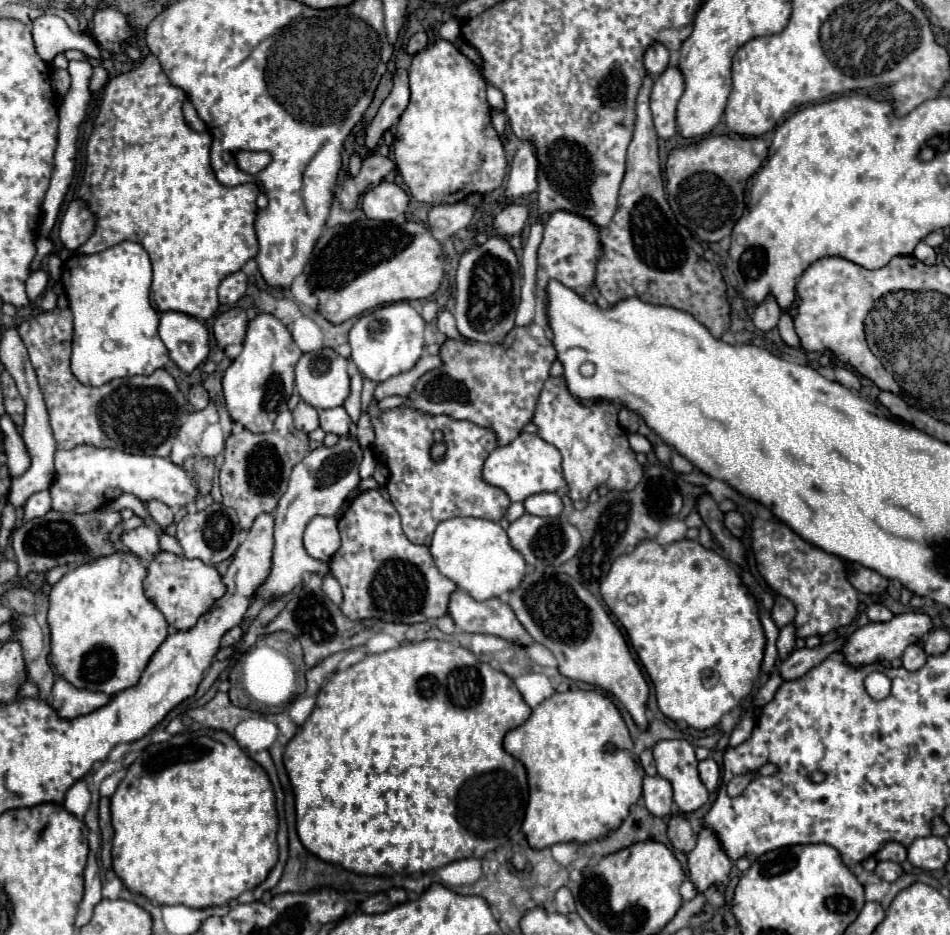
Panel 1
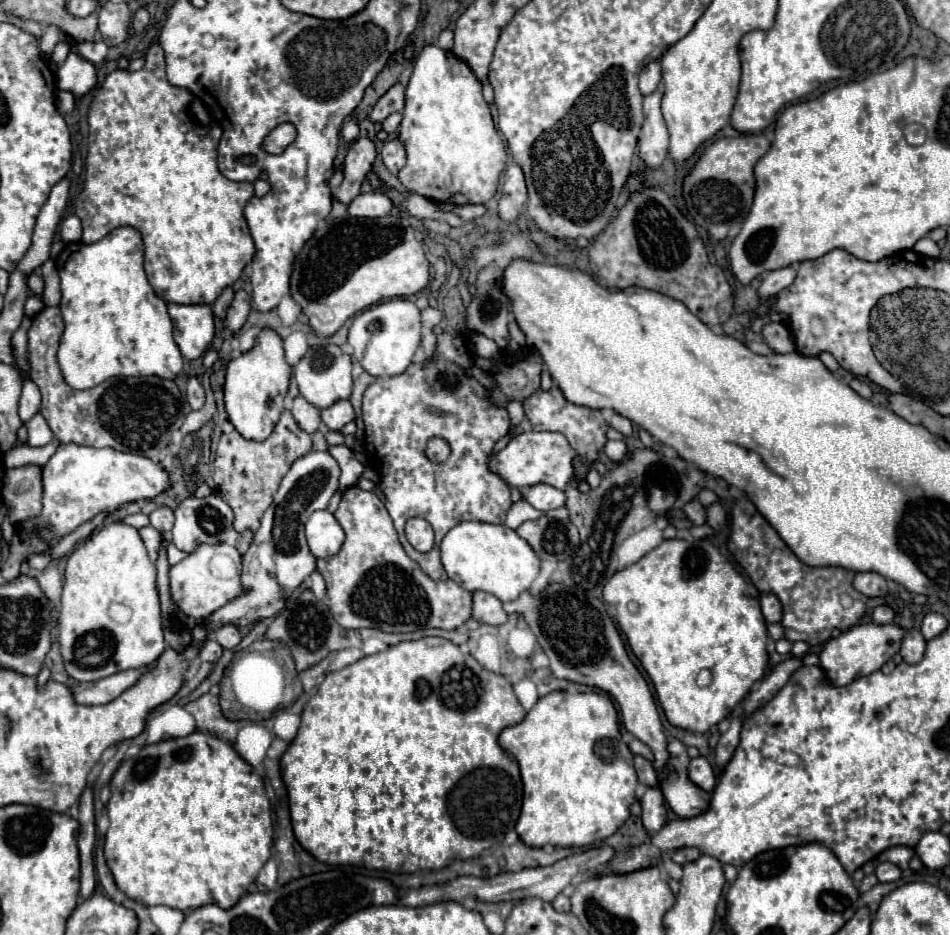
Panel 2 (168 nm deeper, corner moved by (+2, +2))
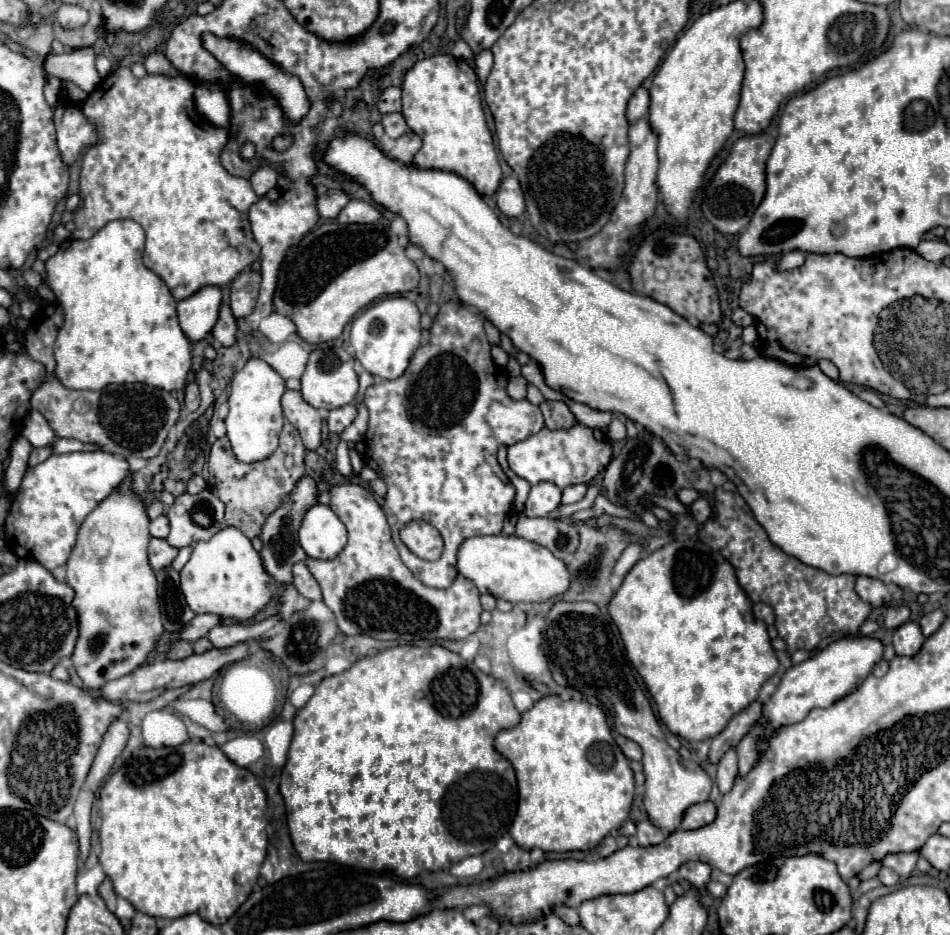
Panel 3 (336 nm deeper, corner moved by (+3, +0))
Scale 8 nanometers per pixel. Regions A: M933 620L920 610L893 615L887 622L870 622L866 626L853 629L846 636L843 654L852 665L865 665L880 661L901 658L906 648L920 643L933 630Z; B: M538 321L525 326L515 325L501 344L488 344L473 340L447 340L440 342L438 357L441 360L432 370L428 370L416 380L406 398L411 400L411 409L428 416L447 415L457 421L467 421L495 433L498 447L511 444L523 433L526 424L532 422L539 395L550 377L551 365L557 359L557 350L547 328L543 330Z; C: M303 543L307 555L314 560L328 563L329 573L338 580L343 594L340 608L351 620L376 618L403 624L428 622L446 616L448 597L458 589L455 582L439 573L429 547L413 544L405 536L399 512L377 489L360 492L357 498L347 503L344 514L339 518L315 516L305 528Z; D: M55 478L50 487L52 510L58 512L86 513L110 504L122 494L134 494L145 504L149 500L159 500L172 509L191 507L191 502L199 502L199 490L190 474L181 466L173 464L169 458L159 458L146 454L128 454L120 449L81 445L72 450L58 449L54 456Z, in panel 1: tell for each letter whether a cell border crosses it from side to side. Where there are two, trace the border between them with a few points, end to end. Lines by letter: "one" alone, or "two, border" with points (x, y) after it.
A: one
B: one
C: two, border (338, 518), (337, 528), (340, 544), (329, 558), (328, 563)
D: one

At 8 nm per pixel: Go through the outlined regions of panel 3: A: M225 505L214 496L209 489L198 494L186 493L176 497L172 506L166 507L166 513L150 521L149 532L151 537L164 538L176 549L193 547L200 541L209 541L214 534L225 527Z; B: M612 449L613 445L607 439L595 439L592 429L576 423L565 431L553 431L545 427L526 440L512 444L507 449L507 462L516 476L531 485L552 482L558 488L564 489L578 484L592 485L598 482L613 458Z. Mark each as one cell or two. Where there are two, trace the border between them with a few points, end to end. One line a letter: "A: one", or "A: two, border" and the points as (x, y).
A: two, border (166, 513), (169, 520), (169, 532), (164, 538)
B: one

